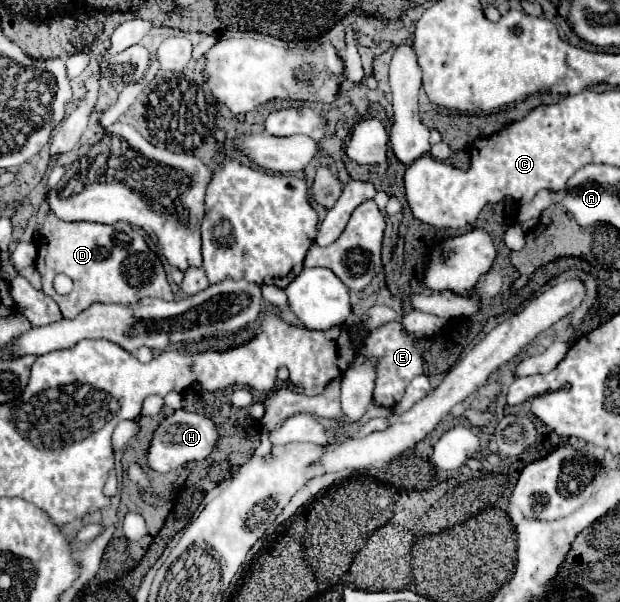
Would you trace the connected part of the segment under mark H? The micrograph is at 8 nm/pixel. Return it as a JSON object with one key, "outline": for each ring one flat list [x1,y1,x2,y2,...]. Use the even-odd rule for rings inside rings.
{"outline":[[176,410,174,414,166,416,160,422,160,426,156,428,156,432,150,440,146,460,154,472,170,472,170,470,176,470,180,466,186,466,188,462,204,460,212,452,216,442,218,442,218,430,210,418,196,414,196,412]]}

